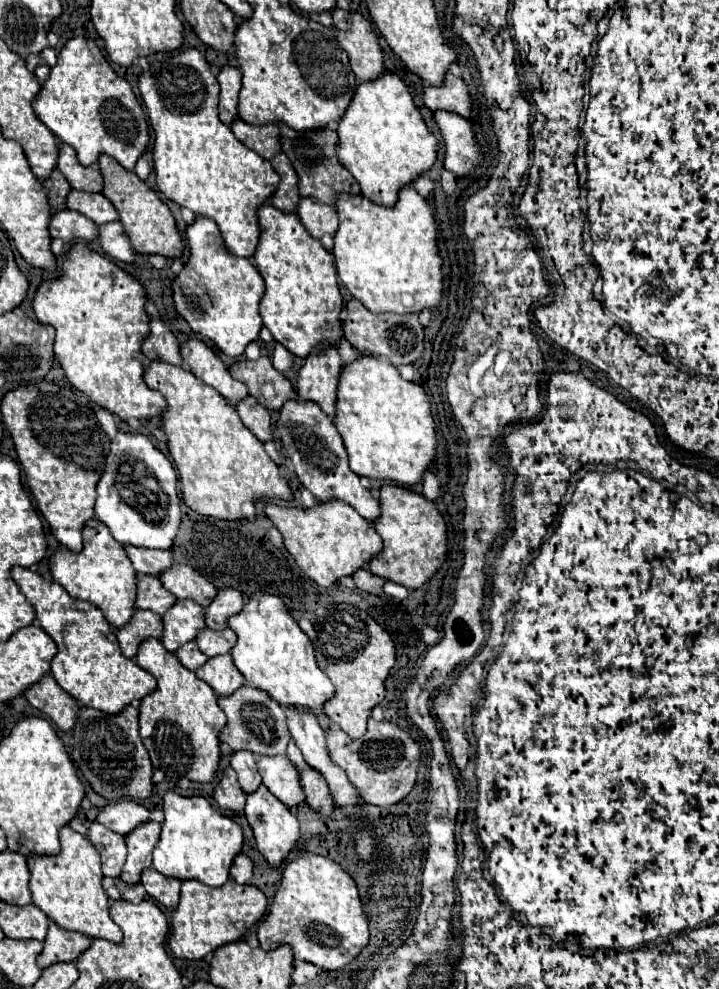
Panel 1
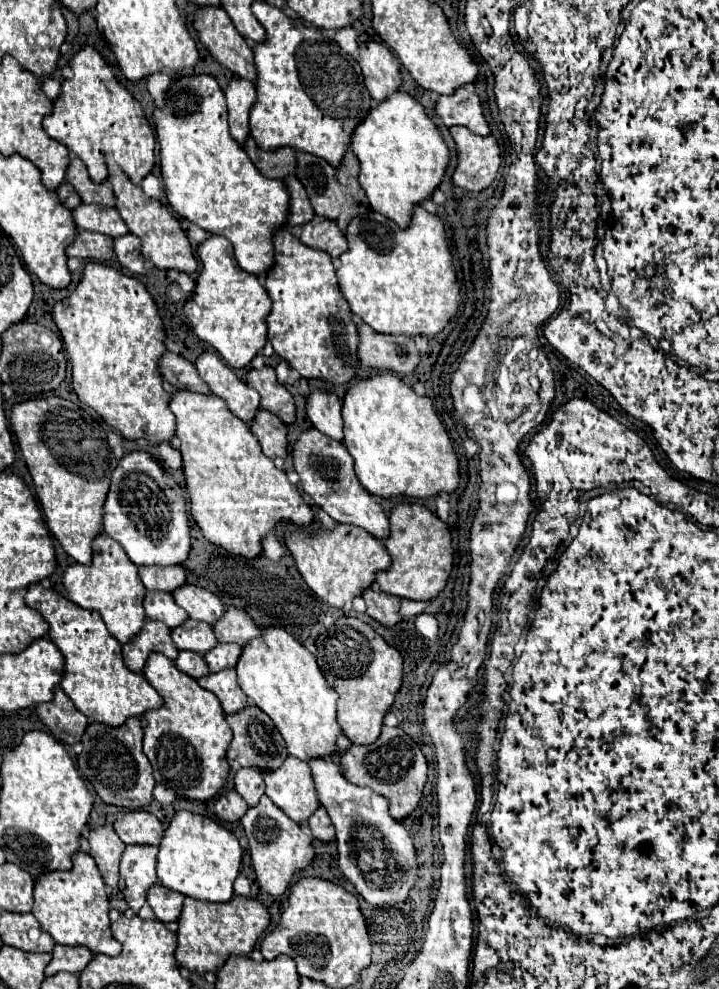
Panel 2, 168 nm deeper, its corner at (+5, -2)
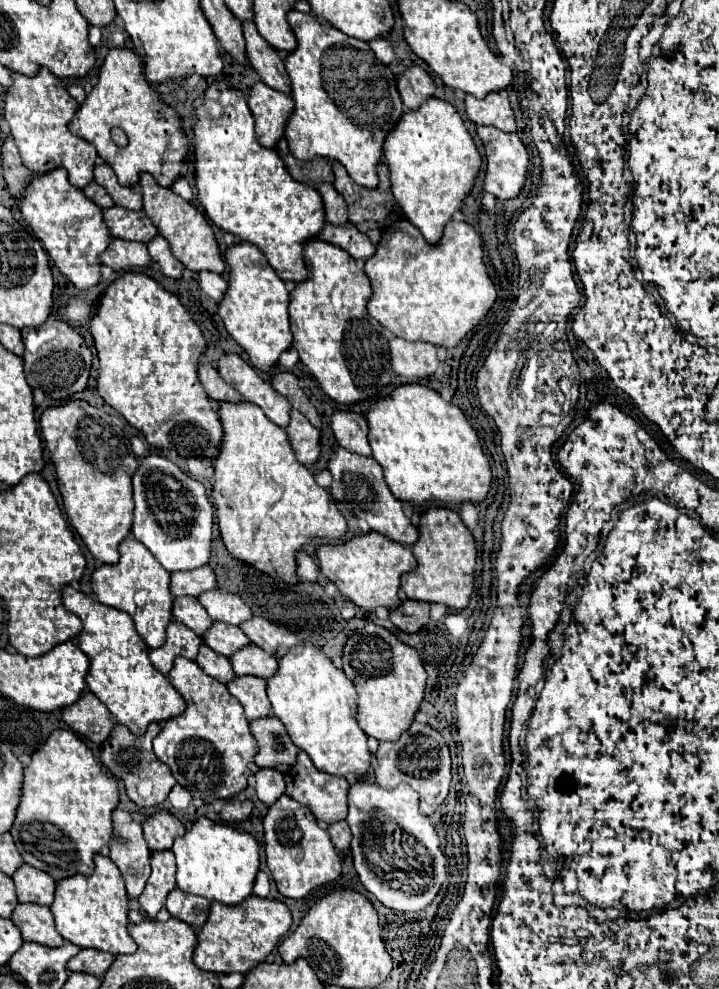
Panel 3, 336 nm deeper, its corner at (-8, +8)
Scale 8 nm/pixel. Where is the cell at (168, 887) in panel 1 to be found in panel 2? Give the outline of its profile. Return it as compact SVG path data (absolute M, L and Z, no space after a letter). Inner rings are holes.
M155 884L147 890L147 902L155 912L155 918L161 922L175 922L181 914L183 894L171 894L171 890L163 890L163 886Z

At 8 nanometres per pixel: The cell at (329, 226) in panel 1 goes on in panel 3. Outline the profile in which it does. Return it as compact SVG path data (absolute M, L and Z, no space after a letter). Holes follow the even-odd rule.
M350 222L344 226L326 224L324 230L320 232L320 240L340 246L354 260L368 260L376 252L376 246L370 242L370 238L366 234L362 234L360 230L356 230Z

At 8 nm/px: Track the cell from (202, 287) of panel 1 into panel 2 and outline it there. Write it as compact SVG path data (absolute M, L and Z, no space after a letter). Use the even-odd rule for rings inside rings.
M211 234L199 244L201 272L195 280L191 298L183 304L183 312L193 326L193 332L209 342L225 360L229 368L243 368L263 348L267 338L265 316L271 310L267 290L261 286L255 274L245 272L233 258L233 246L227 238Z

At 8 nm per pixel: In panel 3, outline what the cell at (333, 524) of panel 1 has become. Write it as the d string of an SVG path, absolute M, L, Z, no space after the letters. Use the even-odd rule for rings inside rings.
M378 532L356 536L348 544L340 546L330 546L330 544L320 546L318 560L322 574L338 586L340 594L366 612L370 610L374 612L378 606L384 606L388 610L398 608L402 604L400 578L402 574L408 574L416 568L416 558L412 554L412 548L402 546Z

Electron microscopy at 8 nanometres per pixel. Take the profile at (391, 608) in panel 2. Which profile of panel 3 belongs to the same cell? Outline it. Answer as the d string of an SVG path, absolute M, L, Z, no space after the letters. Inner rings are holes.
M404 600L400 608L394 608L390 612L390 622L406 632L414 634L422 630L430 620L430 604L428 602L416 602L416 600Z

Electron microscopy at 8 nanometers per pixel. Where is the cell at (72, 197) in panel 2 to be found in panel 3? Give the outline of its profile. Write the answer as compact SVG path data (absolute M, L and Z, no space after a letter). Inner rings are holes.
M96 182L88 184L88 186L84 188L84 192L86 192L86 196L88 196L92 202L96 202L100 208L110 208L110 206L114 206L114 202L112 202L112 198L108 196L108 192L106 192L100 184L96 184Z

